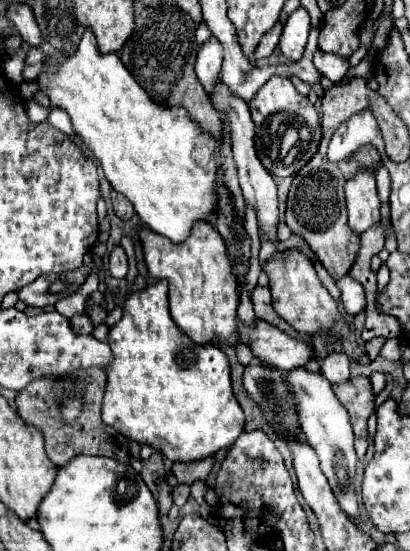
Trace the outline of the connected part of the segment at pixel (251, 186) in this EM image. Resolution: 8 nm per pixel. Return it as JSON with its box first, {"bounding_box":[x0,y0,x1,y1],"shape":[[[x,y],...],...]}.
{"bounding_box":[212,82,278,240],"shape":[[[222,82],[216,84],[216,96],[212,98],[212,102],[214,102],[214,106],[220,114],[228,114],[228,124],[230,124],[230,134],[232,134],[232,152],[234,152],[234,160],[236,160],[236,166],[238,166],[238,180],[240,180],[246,204],[256,208],[260,230],[264,230],[270,240],[276,240],[276,224],[278,224],[276,184],[274,184],[272,176],[266,172],[266,168],[260,164],[260,160],[256,156],[256,150],[254,150],[254,124],[250,120],[248,104],[242,98],[230,94],[228,88]]]}

